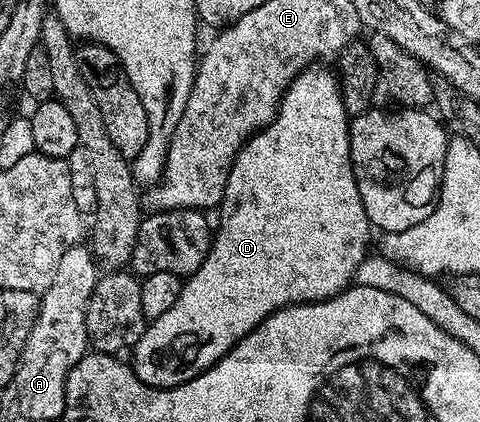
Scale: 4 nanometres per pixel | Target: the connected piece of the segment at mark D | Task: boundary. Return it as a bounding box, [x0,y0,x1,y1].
[132,66,372,388]

